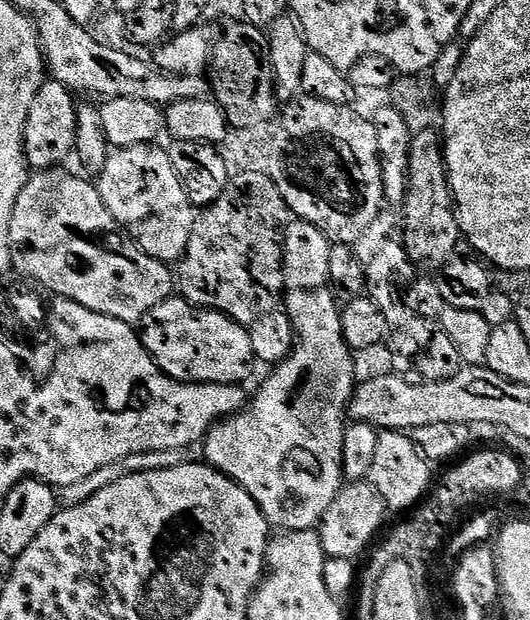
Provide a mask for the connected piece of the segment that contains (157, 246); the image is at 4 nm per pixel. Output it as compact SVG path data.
M141 144L111 151L96 187L104 206L123 230L149 256L167 262L181 261L192 238L196 206L188 198L170 161L169 151L154 144Z

